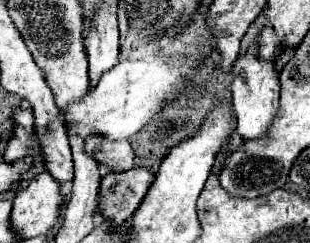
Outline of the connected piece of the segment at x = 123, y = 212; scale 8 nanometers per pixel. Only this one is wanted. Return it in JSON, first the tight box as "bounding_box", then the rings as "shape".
{"bounding_box":[99,168,155,222],"shape":[[[131,168],[121,174],[107,174],[99,188],[99,210],[111,222],[127,222],[139,208],[155,174],[145,168]]]}

